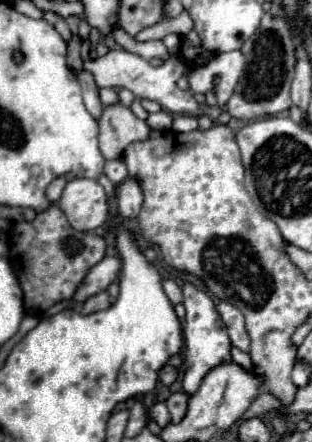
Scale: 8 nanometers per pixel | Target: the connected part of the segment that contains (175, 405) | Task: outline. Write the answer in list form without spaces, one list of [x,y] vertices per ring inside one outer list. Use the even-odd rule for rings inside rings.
[[[173,393],[167,399],[167,407],[169,407],[169,413],[171,413],[171,421],[173,423],[177,423],[177,421],[181,421],[185,417],[187,401],[189,401],[189,397],[185,393]]]

